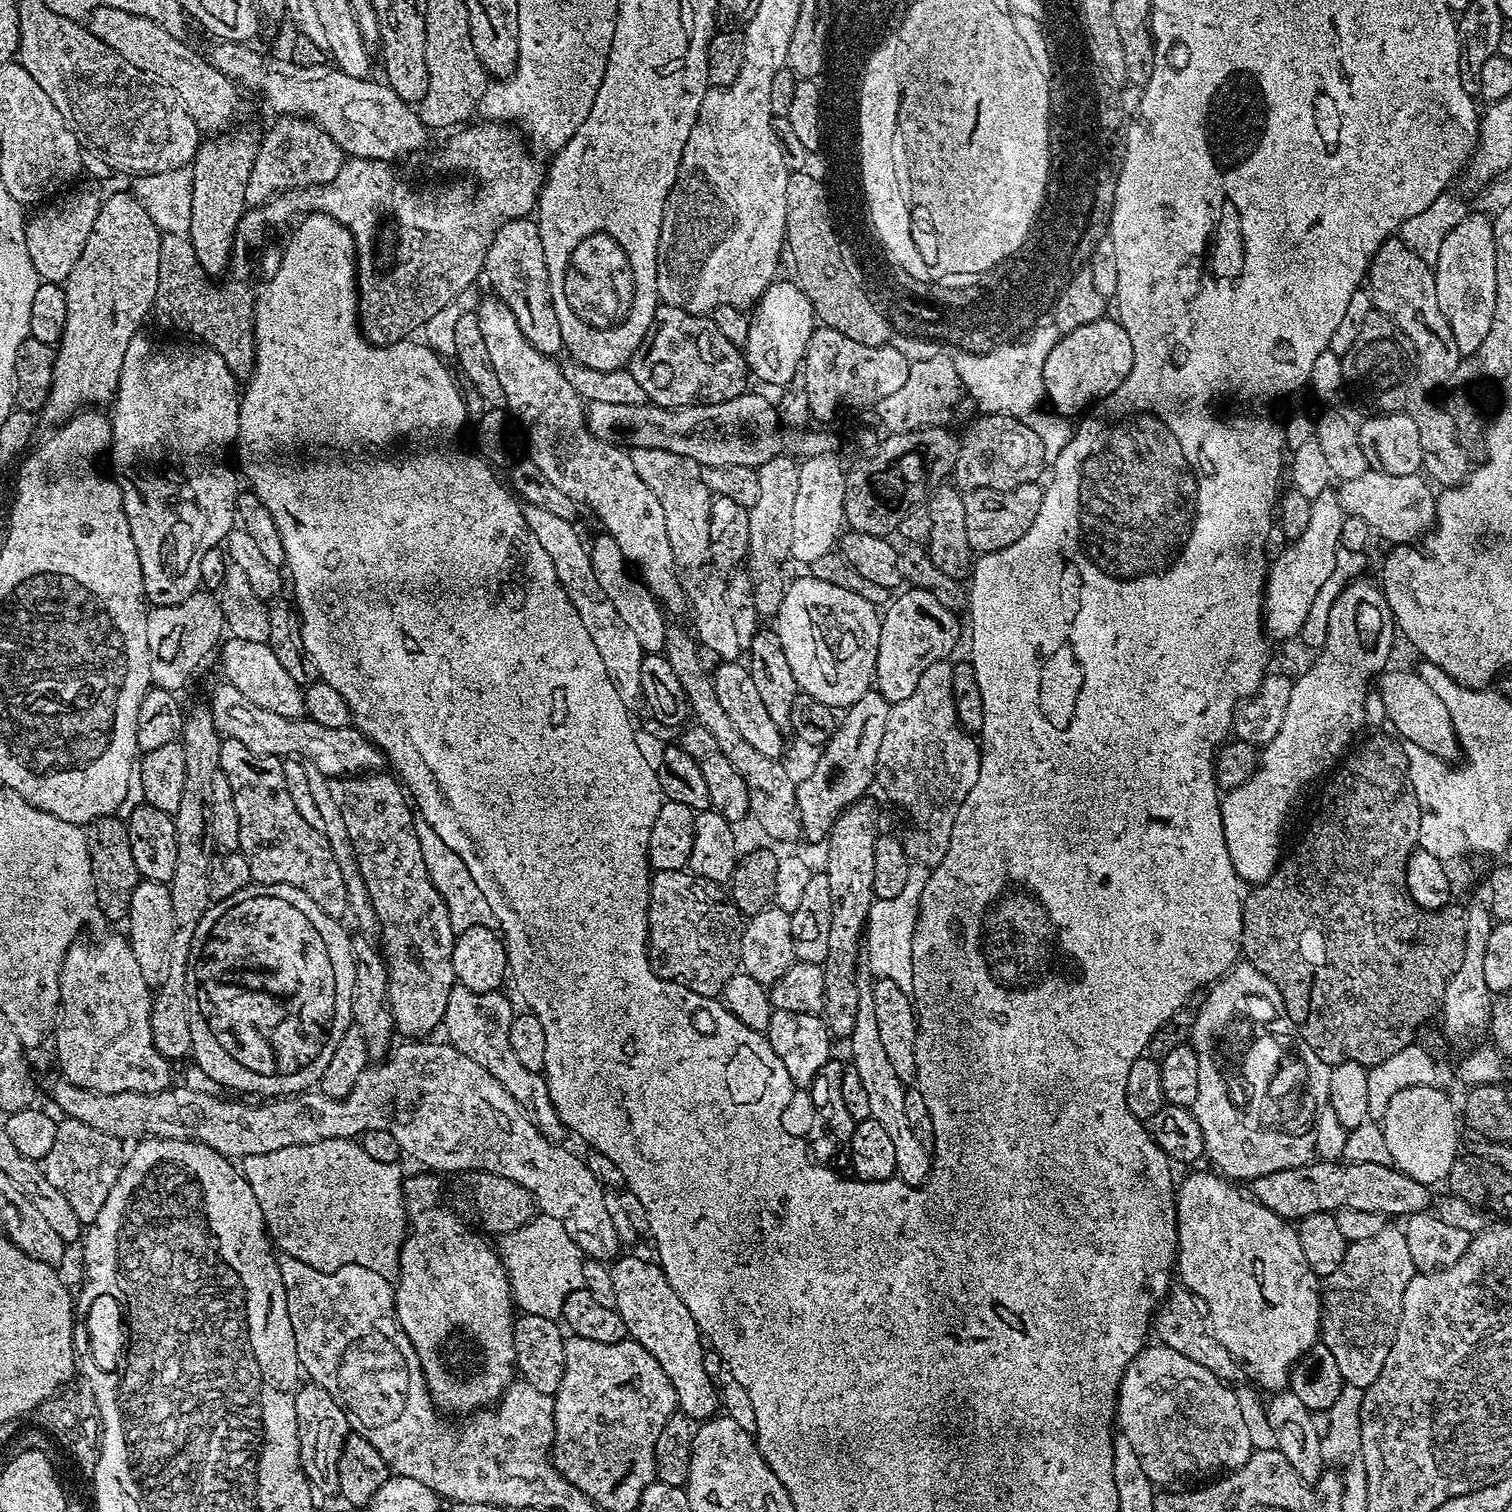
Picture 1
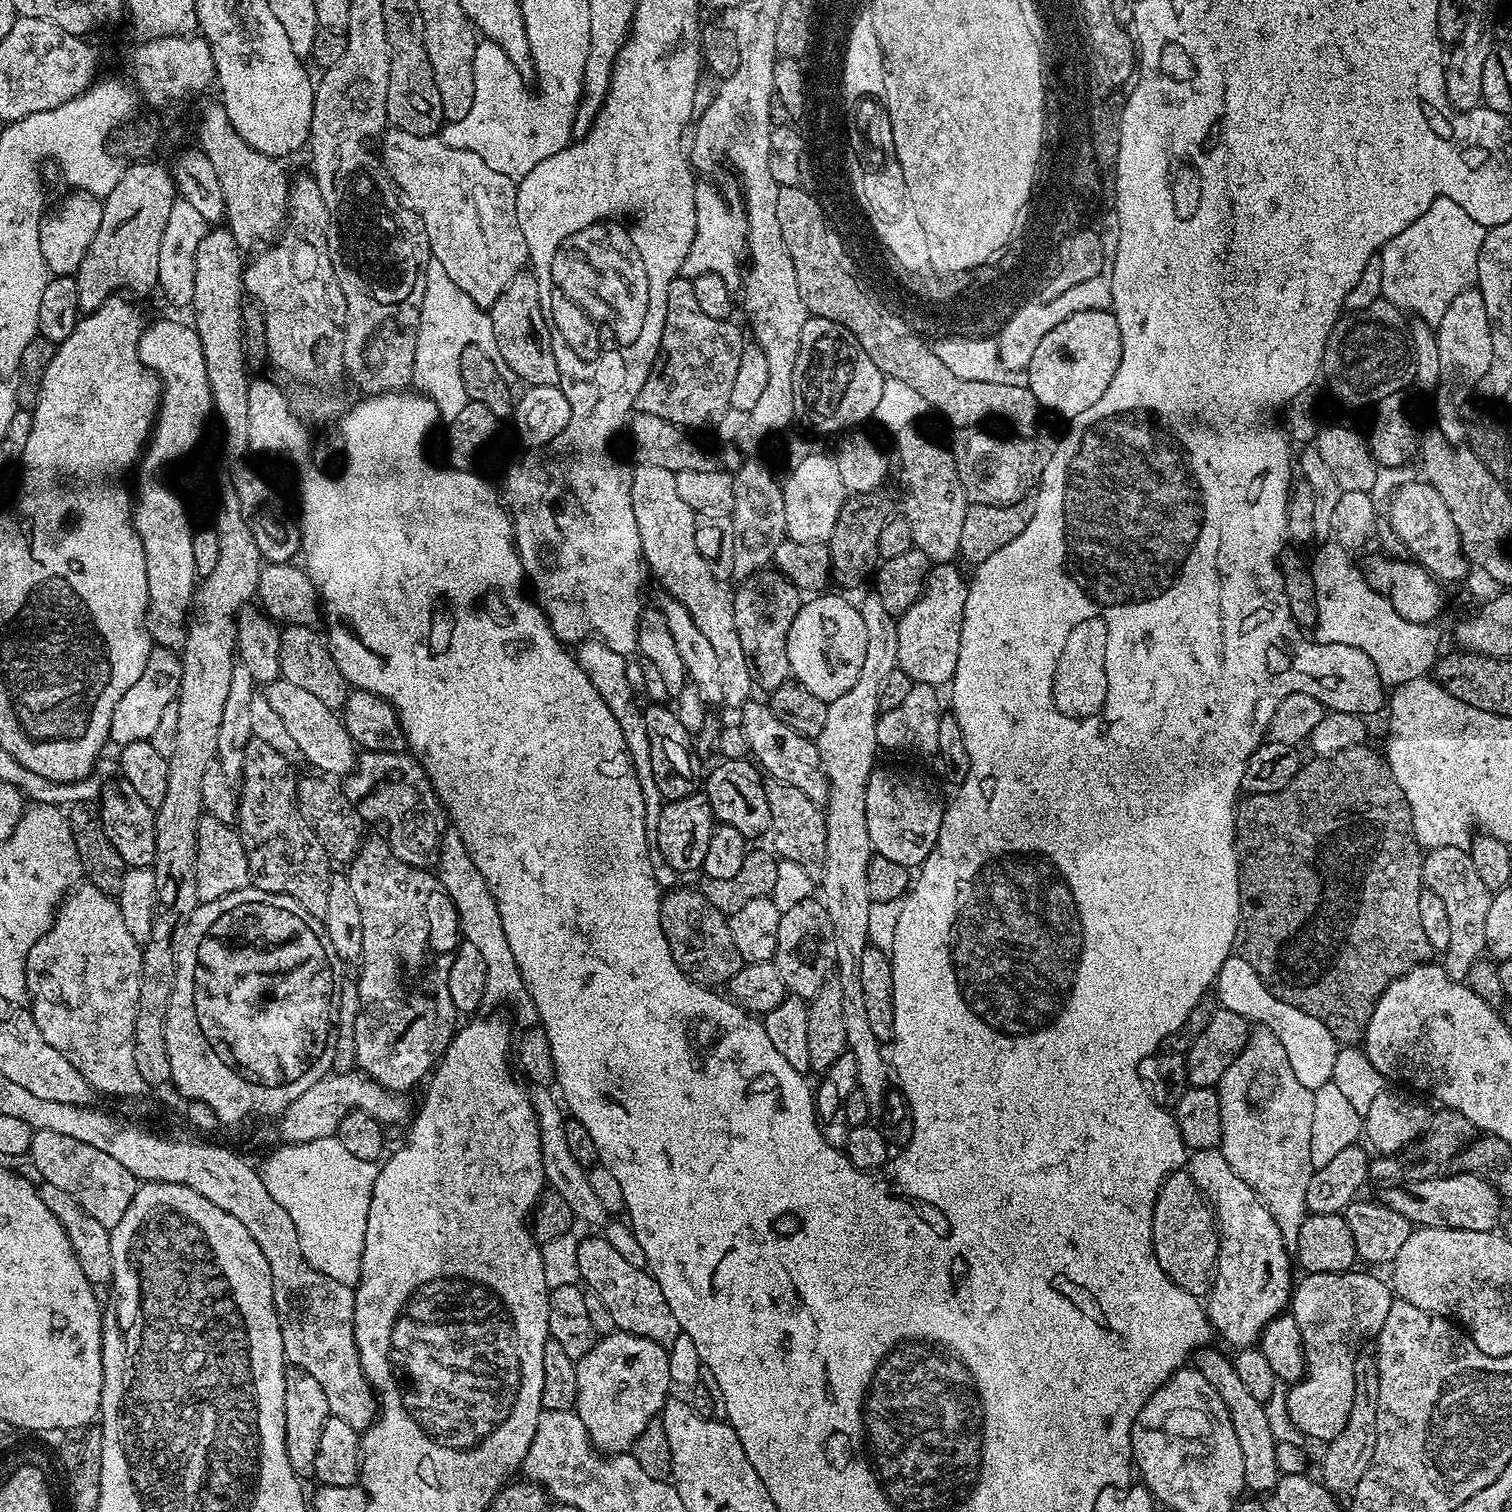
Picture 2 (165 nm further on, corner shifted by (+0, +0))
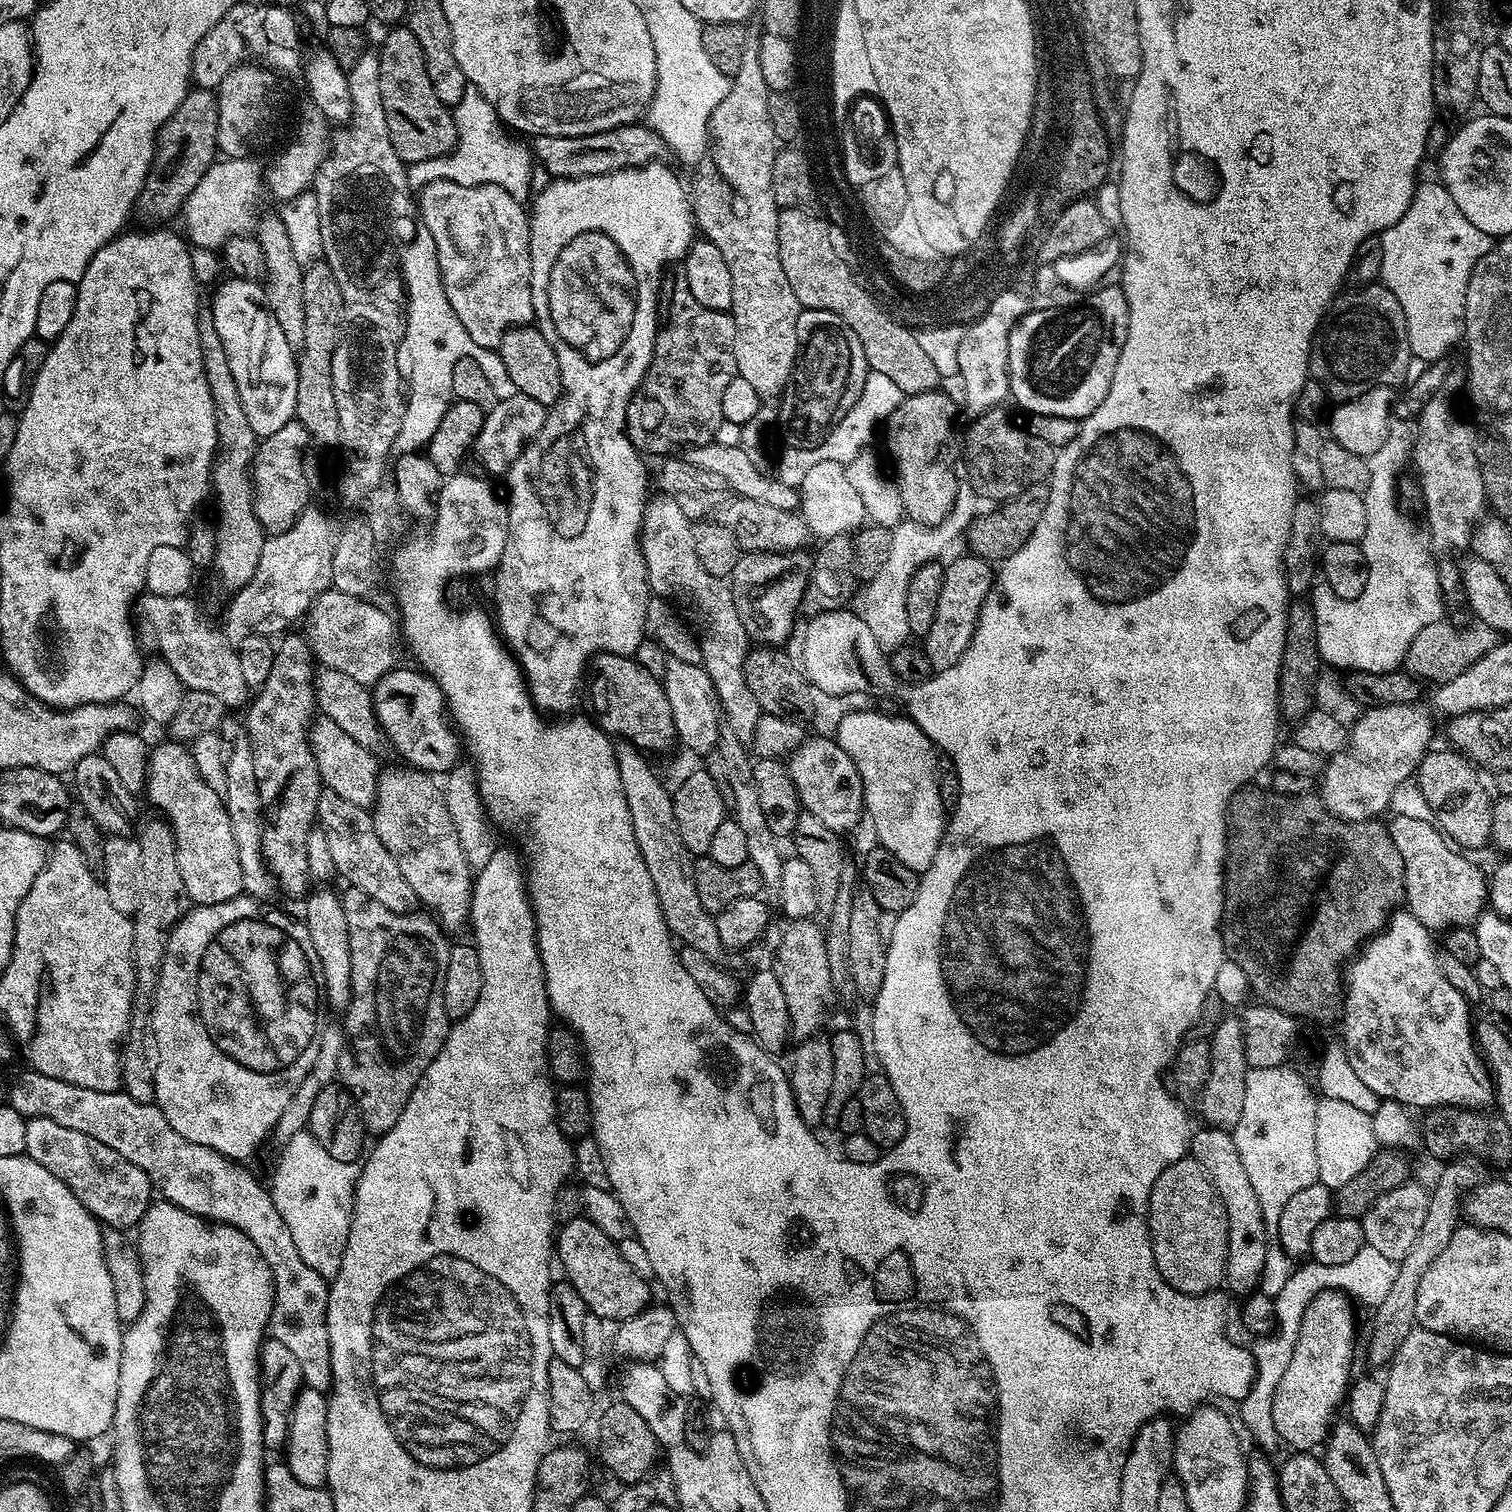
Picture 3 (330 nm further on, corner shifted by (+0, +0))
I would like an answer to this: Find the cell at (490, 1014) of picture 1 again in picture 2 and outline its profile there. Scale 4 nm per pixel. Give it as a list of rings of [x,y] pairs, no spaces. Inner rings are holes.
[[[533,1087],[528,1097],[536,1111],[542,1150],[542,1170],[547,1187],[553,1192],[562,1194],[563,1200],[569,1204],[573,1217],[579,1223],[581,1220],[584,1224],[603,1225],[609,1219],[609,1215],[598,1202],[593,1187],[587,1182],[587,1171],[570,1155],[570,1146],[566,1143],[566,1112],[561,1101],[554,1095],[552,1088]]]

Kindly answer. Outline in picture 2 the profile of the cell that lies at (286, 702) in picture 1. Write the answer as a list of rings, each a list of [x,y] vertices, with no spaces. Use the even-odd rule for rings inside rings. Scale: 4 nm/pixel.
[[[282,678],[268,684],[264,695],[297,743],[300,756],[316,767],[313,769],[328,776],[337,776],[336,778],[342,778],[354,769],[358,750],[341,715],[335,709],[323,705],[314,694]]]

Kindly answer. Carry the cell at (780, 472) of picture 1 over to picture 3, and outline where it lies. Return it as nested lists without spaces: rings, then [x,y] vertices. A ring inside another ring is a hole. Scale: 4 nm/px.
[[[749,46],[742,54],[742,66],[738,66],[735,76],[731,77],[731,82],[732,85],[726,94],[726,98],[722,98],[722,102],[718,102],[718,106],[712,111],[712,117],[708,119],[708,134],[710,137],[708,152],[695,165],[696,181],[690,184],[692,217],[696,219],[699,235],[705,240],[714,242],[714,246],[718,246],[718,250],[722,250],[722,258],[726,258],[726,267],[730,270],[730,282],[734,282],[734,302],[730,311],[736,327],[736,333],[734,334],[736,374],[746,378],[746,382],[750,382],[750,386],[754,386],[754,390],[761,398],[776,398],[787,389],[792,379],[792,367],[798,354],[798,314],[802,309],[794,290],[790,290],[790,282],[786,282],[786,270],[782,270],[782,258],[778,254],[778,218],[780,213],[772,193],[772,171],[774,170],[774,158],[778,151],[778,137],[774,134],[770,122],[770,110],[768,109],[770,93],[766,82],[762,82],[762,69],[758,66],[758,50],[755,46]]]

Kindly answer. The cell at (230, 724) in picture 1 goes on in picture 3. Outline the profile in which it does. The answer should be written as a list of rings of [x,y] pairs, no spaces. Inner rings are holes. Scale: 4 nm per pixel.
[[[407,766],[400,768],[379,773],[376,800],[371,809],[374,830],[378,830],[382,846],[386,846],[394,862],[398,862],[398,870],[402,870],[402,878],[406,878],[410,890],[414,890],[417,901],[425,904],[423,907],[435,917],[445,933],[453,934],[470,920],[468,911],[472,905],[474,869],[466,862],[466,854],[462,854],[462,842],[458,842],[458,830],[454,830],[454,822],[450,822],[450,810],[444,801],[441,785],[435,784],[429,773]]]

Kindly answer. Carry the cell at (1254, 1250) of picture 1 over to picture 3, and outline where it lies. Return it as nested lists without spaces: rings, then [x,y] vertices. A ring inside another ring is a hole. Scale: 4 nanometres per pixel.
[[[1201,1127],[1201,1132],[1193,1131],[1190,1136],[1190,1156],[1201,1164],[1213,1184],[1214,1190],[1221,1196],[1222,1205],[1226,1208],[1226,1218],[1229,1220],[1228,1263],[1226,1284],[1241,1294],[1248,1294],[1259,1285],[1262,1266],[1266,1260],[1266,1250],[1270,1243],[1270,1234],[1262,1218],[1262,1206],[1258,1206],[1258,1198],[1254,1194],[1254,1186],[1242,1166],[1242,1158],[1238,1158],[1238,1150],[1234,1146],[1231,1132],[1224,1132],[1221,1128]]]

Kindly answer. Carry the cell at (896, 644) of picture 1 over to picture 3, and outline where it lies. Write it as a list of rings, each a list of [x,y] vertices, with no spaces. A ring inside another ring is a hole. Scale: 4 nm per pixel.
[[[963,554],[957,560],[947,561],[944,564],[944,577],[942,578],[942,594],[938,597],[938,610],[934,614],[934,622],[930,630],[922,637],[922,651],[930,662],[930,666],[936,672],[946,670],[966,654],[966,646],[974,638],[974,630],[980,621],[980,611],[986,602],[988,596],[994,592],[994,568],[989,561],[982,559],[980,556]]]

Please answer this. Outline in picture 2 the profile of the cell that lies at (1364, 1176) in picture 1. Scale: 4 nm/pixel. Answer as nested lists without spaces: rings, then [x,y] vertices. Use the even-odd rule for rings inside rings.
[[[1437,1174],[1428,1180],[1409,1180],[1406,1186],[1383,1189],[1382,1203],[1414,1226],[1491,1232],[1502,1220],[1502,1197],[1474,1174]]]

